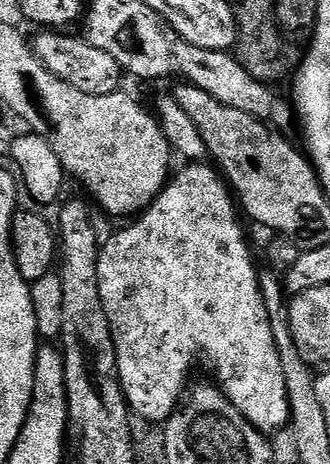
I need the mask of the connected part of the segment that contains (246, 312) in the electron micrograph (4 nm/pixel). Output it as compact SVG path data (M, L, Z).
M187 163L184 169L174 174L167 185L159 193L159 197L138 219L132 220L128 229L115 231L108 242L101 245L97 279L101 291L101 303L105 307L105 315L111 324L111 334L115 340L115 358L119 368L119 382L127 400L127 407L136 418L143 421L159 421L165 423L177 412L185 394L188 392L187 380L200 361L212 373L214 384L223 390L224 395L257 427L268 435L274 435L278 429L286 430L291 419L289 407L289 391L285 387L285 375L281 371L281 355L277 355L277 343L273 339L273 327L269 323L269 311L265 311L265 299L259 286L260 270L255 270L255 261L251 258L251 245L247 242L247 233L239 222L241 209L233 196L233 190L227 184L222 173L211 163Z

